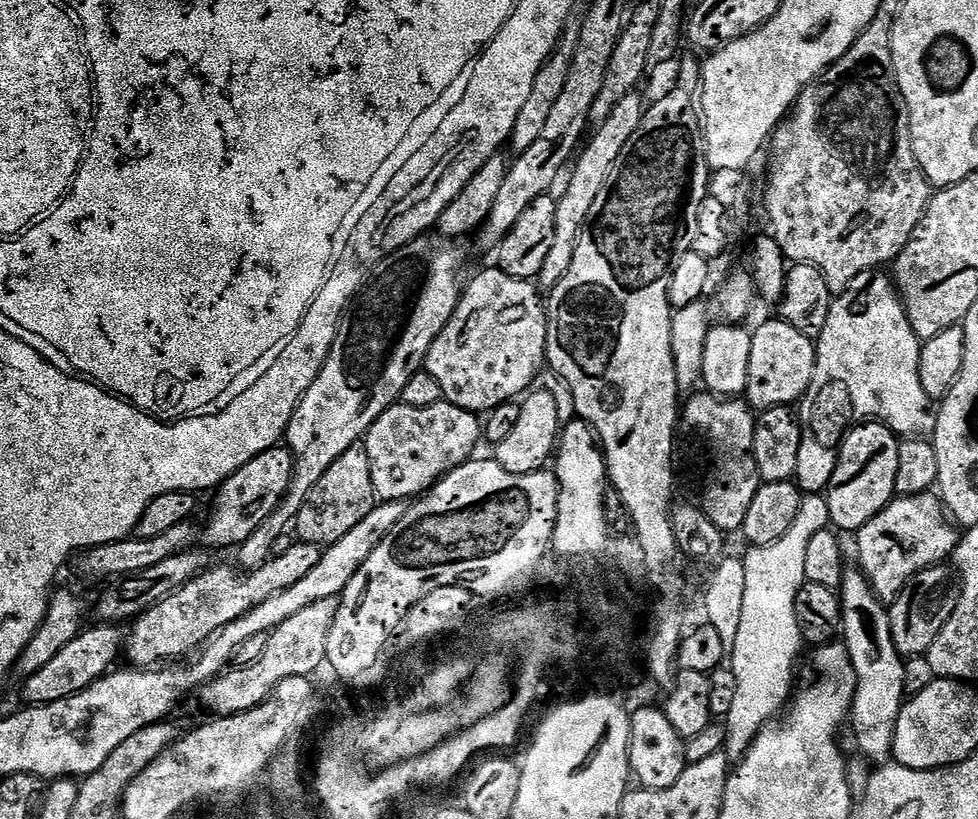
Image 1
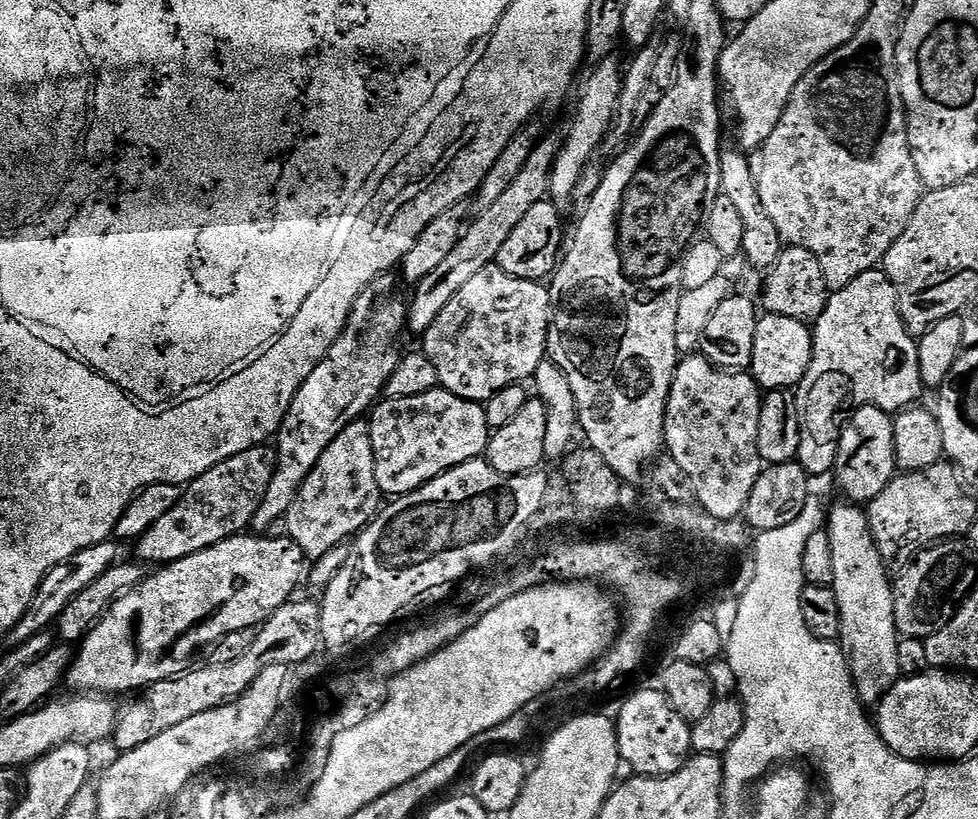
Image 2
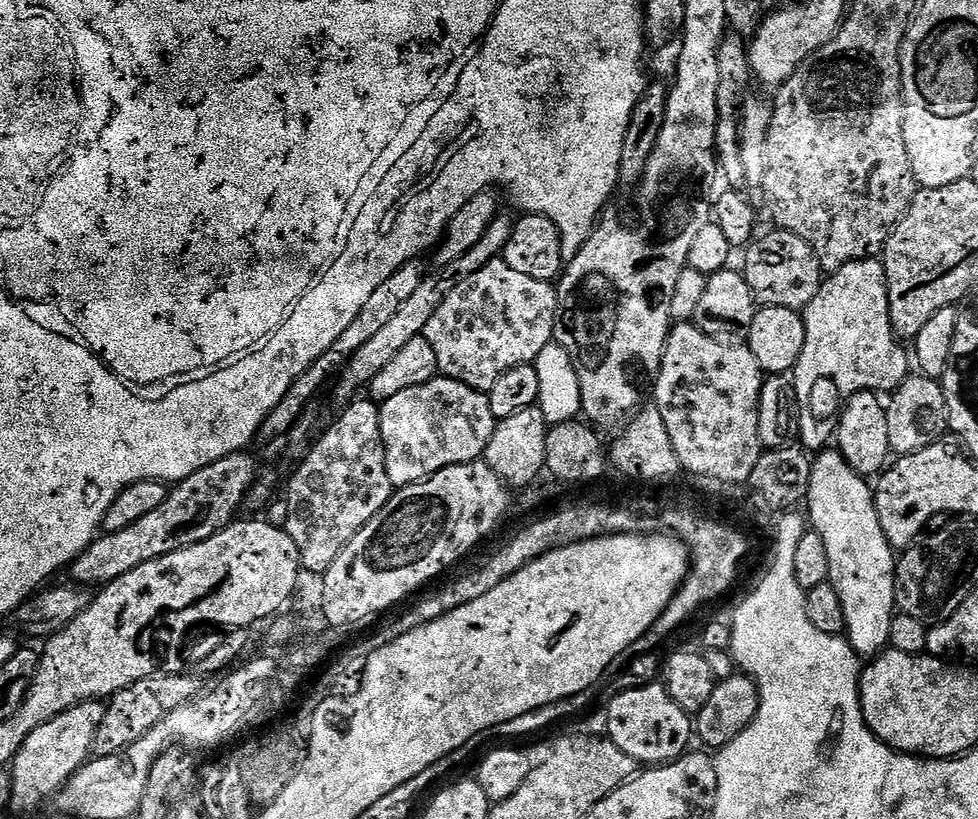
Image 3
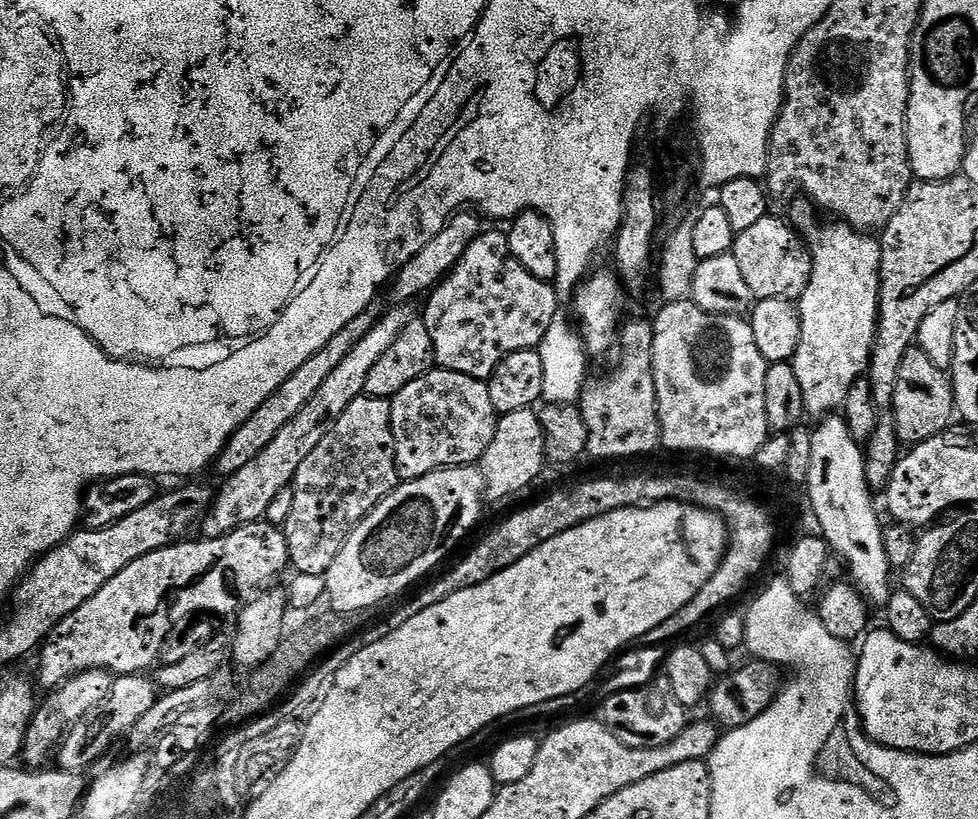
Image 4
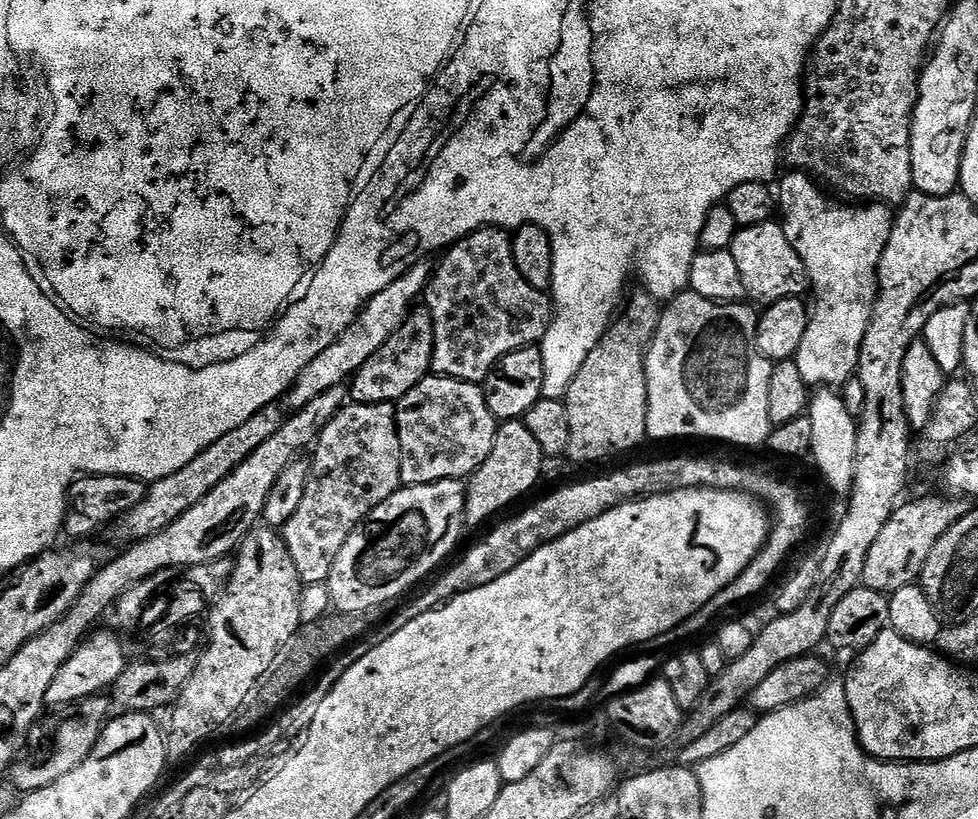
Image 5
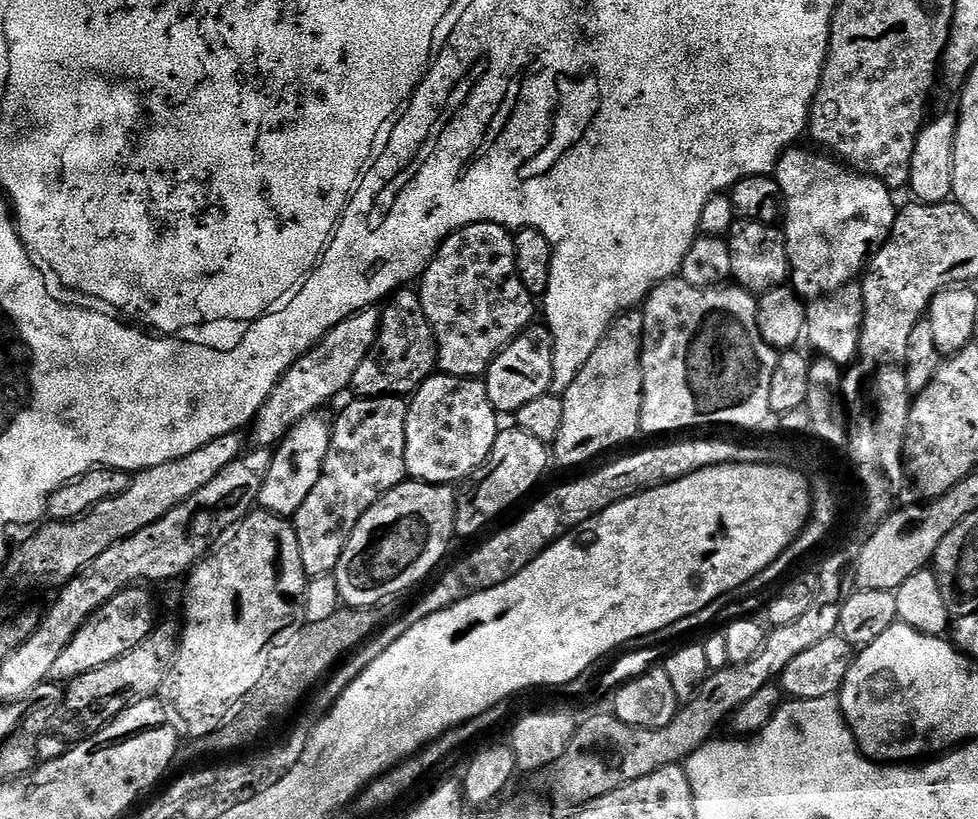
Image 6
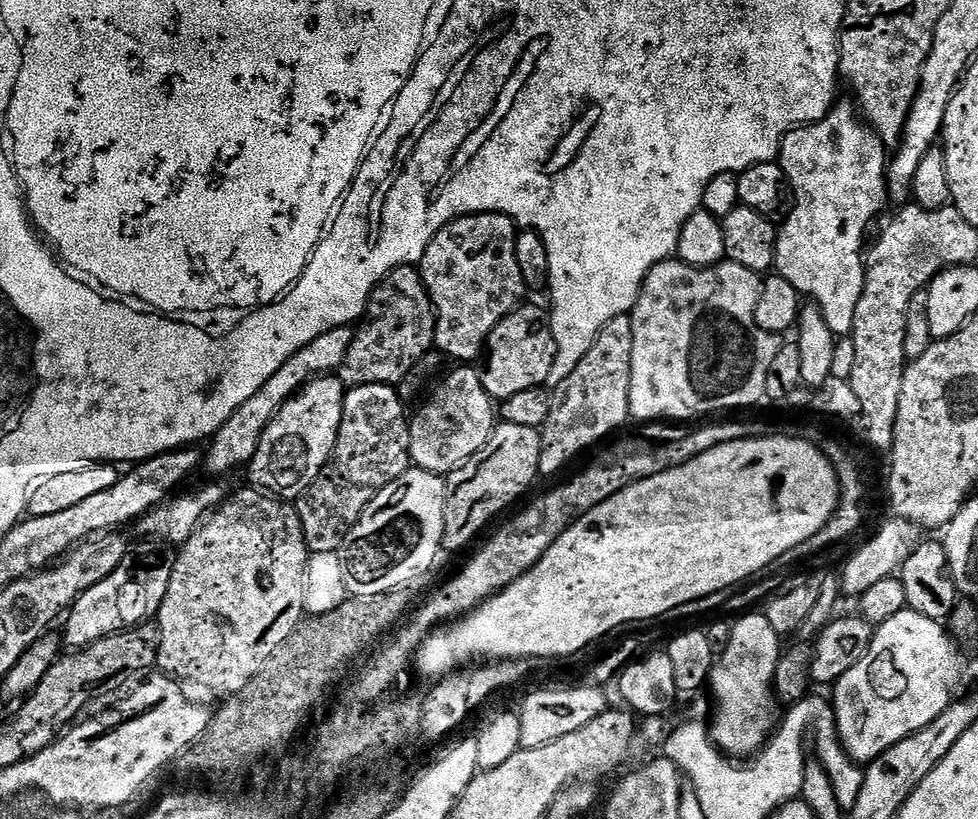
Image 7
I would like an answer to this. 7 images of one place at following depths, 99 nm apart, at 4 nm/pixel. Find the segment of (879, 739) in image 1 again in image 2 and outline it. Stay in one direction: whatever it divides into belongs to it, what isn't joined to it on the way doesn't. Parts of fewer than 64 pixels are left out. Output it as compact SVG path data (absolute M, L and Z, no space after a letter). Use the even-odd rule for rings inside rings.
M840 502L836 509L829 511L826 516L826 531L830 538L830 558L834 562L834 582L830 587L834 590L834 594L838 598L838 614L842 614L842 630L840 631L839 645L844 649L845 656L848 657L848 668L852 671L852 680L856 684L856 693L860 695L860 700L865 706L876 706L884 695L896 684L902 673L898 666L898 646L900 645L901 637L896 630L894 622L894 594L892 593L893 581L888 580L888 572L884 569L886 563L885 557L882 555L879 546L874 542L872 531L868 525L868 513L863 507L857 506L851 502Z

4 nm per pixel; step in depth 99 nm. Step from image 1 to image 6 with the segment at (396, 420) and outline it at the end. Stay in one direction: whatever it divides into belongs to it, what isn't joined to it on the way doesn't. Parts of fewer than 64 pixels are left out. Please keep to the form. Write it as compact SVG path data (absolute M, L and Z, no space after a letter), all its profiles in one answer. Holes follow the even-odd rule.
M433 374L427 380L423 380L419 388L411 393L410 399L407 401L408 413L406 414L406 470L408 476L413 481L421 484L446 484L449 486L459 485L468 479L476 469L484 465L484 460L490 454L490 450L494 446L497 434L502 431L502 424L499 424L498 413L496 408L490 402L488 391L484 385L484 380L480 378L469 378L466 376L445 376L443 374Z

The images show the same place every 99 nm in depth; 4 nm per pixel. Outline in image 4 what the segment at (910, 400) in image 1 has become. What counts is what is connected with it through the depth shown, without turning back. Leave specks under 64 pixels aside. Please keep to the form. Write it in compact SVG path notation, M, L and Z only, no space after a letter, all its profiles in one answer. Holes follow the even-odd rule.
M799 199L792 204L790 223L810 245L812 281L798 301L802 338L798 338L798 350L790 363L798 378L798 386L802 388L805 413L809 417L824 418L843 409L844 400L867 373L868 363L872 360L876 321L880 319L880 241L842 222L832 222L829 228L819 228L816 225L817 209L807 199Z

